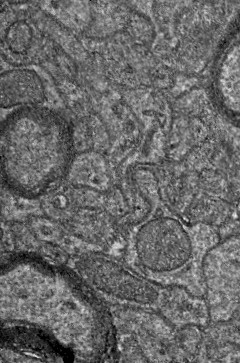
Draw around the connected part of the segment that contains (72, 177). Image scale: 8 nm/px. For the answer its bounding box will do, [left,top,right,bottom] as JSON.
[66,149,112,193]

